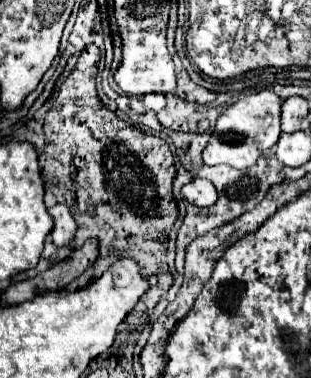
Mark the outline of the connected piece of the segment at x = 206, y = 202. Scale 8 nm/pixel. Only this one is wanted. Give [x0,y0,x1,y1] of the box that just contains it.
[181,178,217,206]

